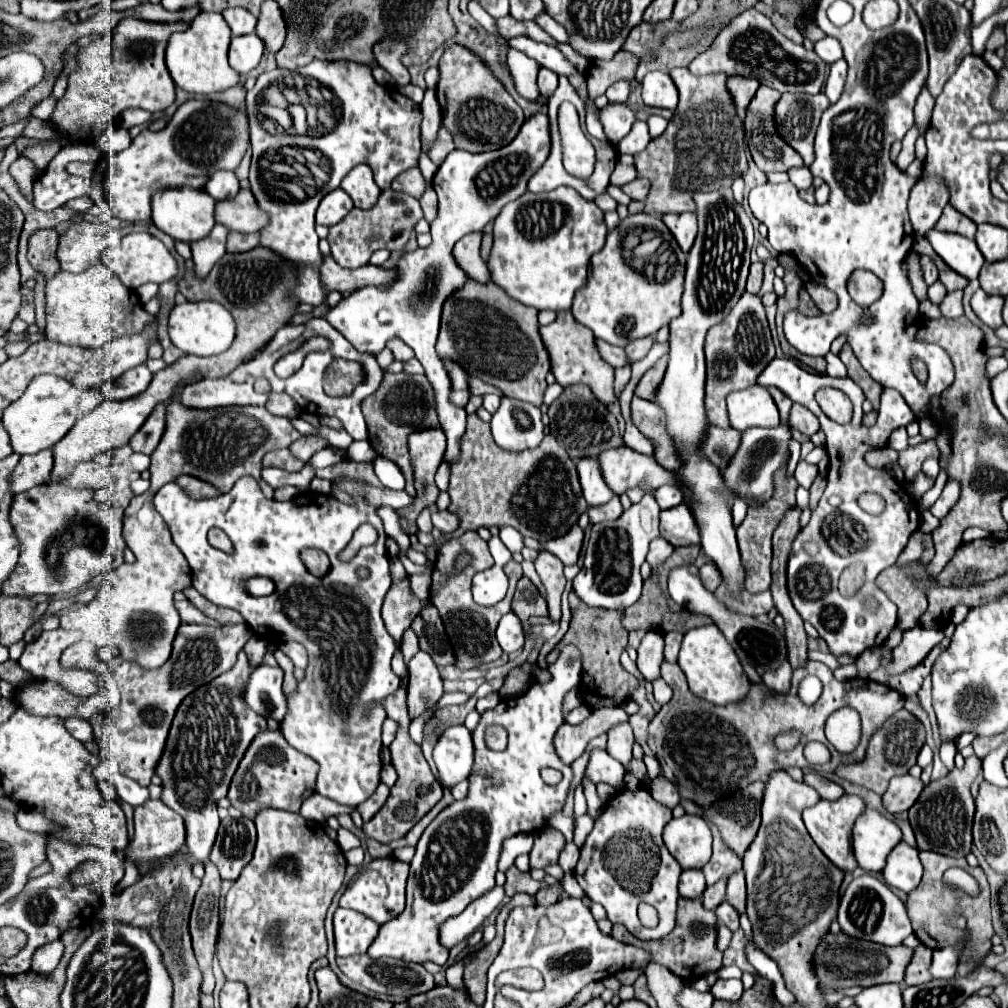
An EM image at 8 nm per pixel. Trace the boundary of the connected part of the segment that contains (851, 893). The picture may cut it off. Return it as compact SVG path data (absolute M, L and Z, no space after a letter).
M862 874L848 884L844 896L840 898L838 922L840 922L842 932L846 932L848 936L874 940L884 946L898 946L898 944L902 944L902 940L906 936L912 934L906 906L888 886L884 886L872 874Z

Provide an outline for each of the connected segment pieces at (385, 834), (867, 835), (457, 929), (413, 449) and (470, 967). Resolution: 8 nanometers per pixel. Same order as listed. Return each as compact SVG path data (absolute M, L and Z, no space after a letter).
M400 688L394 696L384 700L384 708L388 718L392 718L394 722L398 722L398 734L396 740L390 744L390 752L392 752L392 766L398 772L398 780L396 784L390 788L390 796L384 802L384 806L372 816L372 820L368 820L362 830L382 842L388 844L392 840L402 838L440 798L442 798L442 786L440 782L434 778L428 762L422 756L422 750L418 744L412 742L410 734L408 734L408 726L410 726L410 716L408 716L408 708L406 708L406 690Z
M866 806L854 824L854 856L860 868L868 872L880 872L886 864L890 850L902 840L902 832L896 822L882 812Z
M494 886L490 892L486 892L486 896L480 896L478 900L474 900L474 904L466 908L466 912L442 924L440 942L446 948L452 948L458 942L462 942L466 936L470 936L482 926L482 922L502 904L502 900L504 900L504 890L500 886Z
M422 430L414 432L410 438L410 456L414 464L414 486L416 486L416 498L424 506L436 504L438 498L438 486L434 484L436 468L442 462L444 450L446 450L446 436L442 430Z
M514 894L508 904L504 904L496 916L496 938L486 944L484 948L474 950L466 960L464 960L464 984L466 990L472 998L474 1004L482 1006L486 998L486 972L492 964L492 960L498 956L504 940L504 922L514 906L532 906L536 900L530 894Z

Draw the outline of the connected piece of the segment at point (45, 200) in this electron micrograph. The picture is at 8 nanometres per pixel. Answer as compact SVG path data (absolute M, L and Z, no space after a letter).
M72 144L64 146L34 182L34 206L42 212L50 212L58 206L64 206L72 198L86 196L86 182L82 176L72 176L66 172L66 166L72 160L94 160L96 146Z

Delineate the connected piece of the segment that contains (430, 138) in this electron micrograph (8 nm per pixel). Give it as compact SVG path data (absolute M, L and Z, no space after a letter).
M426 90L424 100L422 100L422 112L424 112L424 120L422 120L422 152L428 154L432 142L436 140L438 128L440 128L440 104L436 100L436 92L434 90Z

